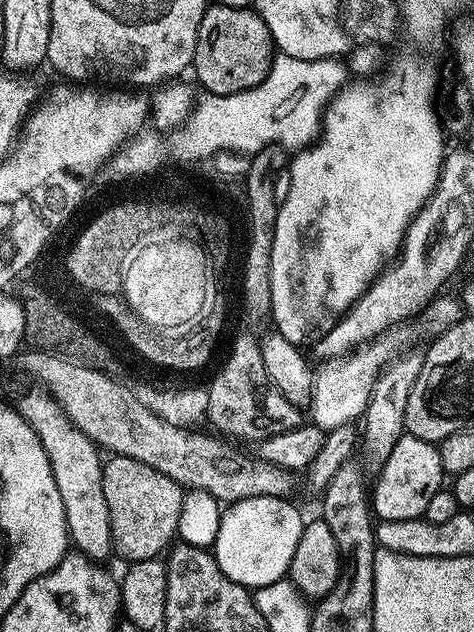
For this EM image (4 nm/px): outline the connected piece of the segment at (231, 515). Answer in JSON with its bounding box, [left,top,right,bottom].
[213,496,305,589]

